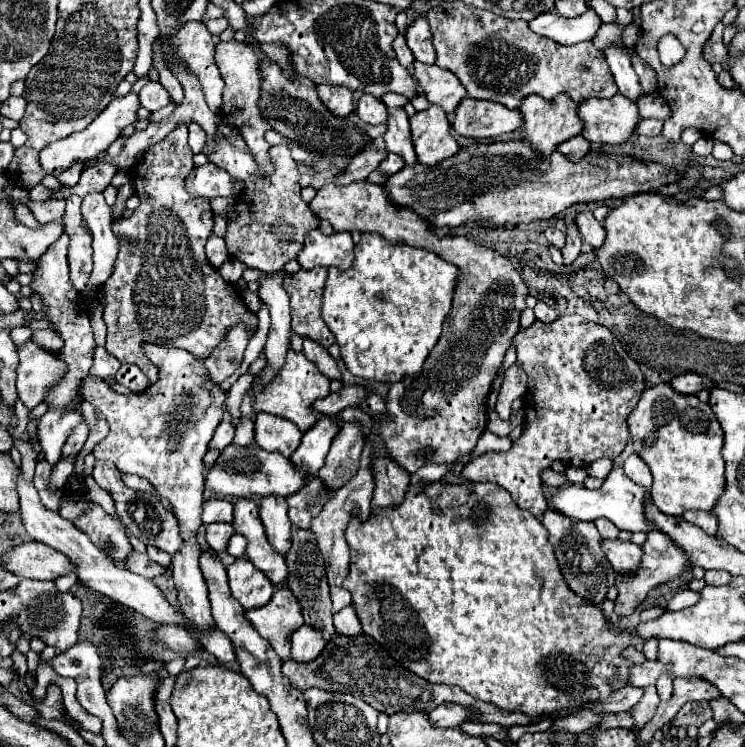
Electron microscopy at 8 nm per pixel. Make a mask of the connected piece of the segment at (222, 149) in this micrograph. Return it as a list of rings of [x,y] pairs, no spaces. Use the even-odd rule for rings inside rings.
[[[218,131],[218,149],[208,157],[218,167],[226,169],[232,177],[242,179],[246,189],[240,199],[236,199],[236,213],[238,217],[228,223],[226,231],[226,245],[228,253],[242,261],[246,267],[254,267],[266,273],[282,271],[282,267],[296,259],[302,251],[304,233],[318,227],[316,215],[308,209],[308,205],[300,197],[300,173],[296,161],[290,157],[288,145],[274,145],[270,147],[270,159],[274,165],[272,175],[260,175],[260,167],[256,167],[250,153],[232,147],[224,135]],[[292,237],[292,239],[284,239]]]

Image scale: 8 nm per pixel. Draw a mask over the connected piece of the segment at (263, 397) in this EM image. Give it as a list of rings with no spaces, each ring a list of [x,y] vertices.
[[[290,349],[288,357],[286,357],[286,363],[280,369],[280,373],[274,377],[274,381],[268,387],[264,387],[256,395],[254,409],[256,411],[266,411],[266,413],[272,413],[272,415],[278,415],[278,417],[284,417],[284,419],[296,423],[302,433],[306,433],[318,419],[324,417],[322,413],[318,413],[312,407],[314,401],[316,399],[324,399],[328,395],[330,395],[330,381],[326,379],[326,375],[322,375],[318,371],[318,367],[312,361],[308,361],[302,353],[294,353]]]

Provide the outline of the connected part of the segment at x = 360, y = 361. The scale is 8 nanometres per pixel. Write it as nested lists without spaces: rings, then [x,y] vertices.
[[[362,233],[360,243],[354,247],[356,259],[348,271],[328,269],[328,279],[322,299],[322,319],[334,333],[340,345],[342,359],[360,379],[376,379],[396,383],[406,375],[414,375],[424,367],[428,351],[438,343],[442,335],[442,325],[452,307],[452,295],[456,289],[458,267],[440,259],[440,255],[412,247],[408,243],[392,245],[382,235]]]

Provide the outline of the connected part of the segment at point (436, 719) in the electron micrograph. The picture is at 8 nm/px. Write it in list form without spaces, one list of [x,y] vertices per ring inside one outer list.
[[[440,705],[428,713],[428,719],[436,727],[458,727],[470,717],[470,711],[460,705]]]

